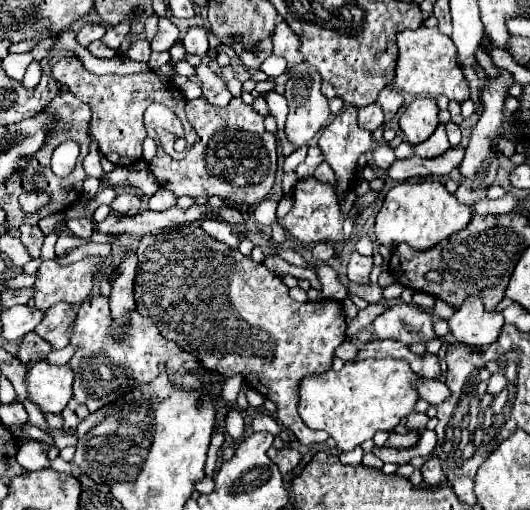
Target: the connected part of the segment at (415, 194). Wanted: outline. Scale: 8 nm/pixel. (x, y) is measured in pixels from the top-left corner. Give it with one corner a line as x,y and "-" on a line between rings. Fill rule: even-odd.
401,182
393,186
385,196
383,208
375,218
375,238
381,246
387,248
395,248
405,242
415,250
429,250
451,234
463,230
469,224
471,216
471,208
459,204
441,182

